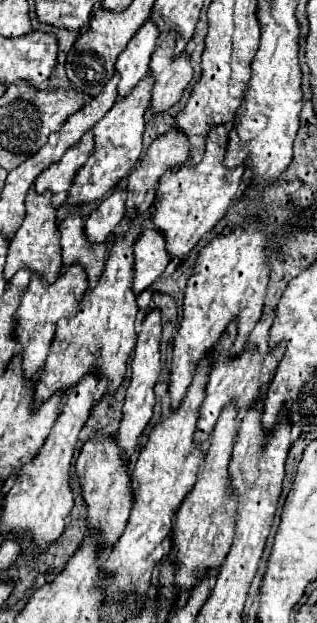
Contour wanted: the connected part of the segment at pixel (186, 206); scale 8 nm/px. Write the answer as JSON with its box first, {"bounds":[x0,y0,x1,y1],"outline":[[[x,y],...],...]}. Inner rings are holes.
{"bounds":[151,126,245,262],"outline":[[[213,126],[205,140],[203,160],[199,164],[185,162],[181,164],[179,170],[171,170],[169,174],[165,172],[165,176],[161,176],[151,220],[165,234],[169,254],[173,258],[179,258],[181,262],[199,242],[199,238],[225,216],[227,208],[235,200],[237,190],[241,186],[241,176],[245,172],[245,166],[241,164],[229,170],[223,164],[227,156],[227,144],[229,144],[229,128]]]}

